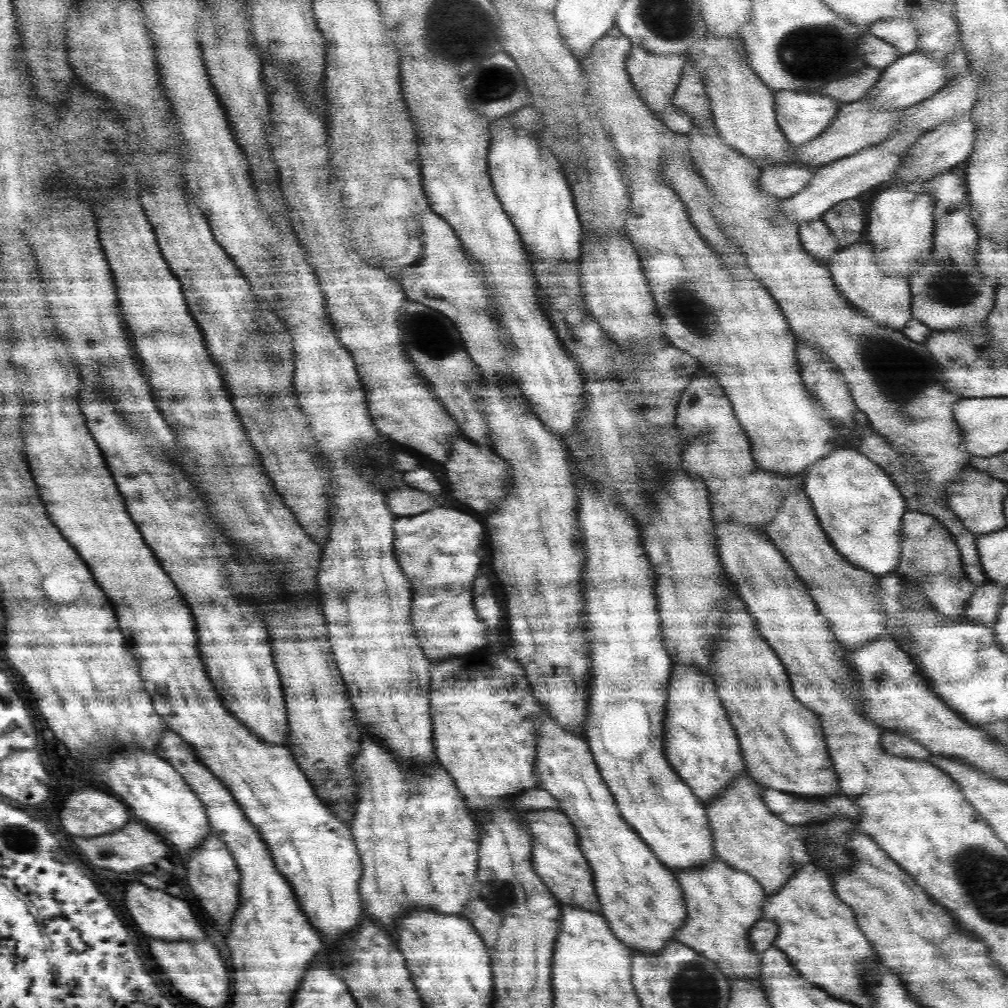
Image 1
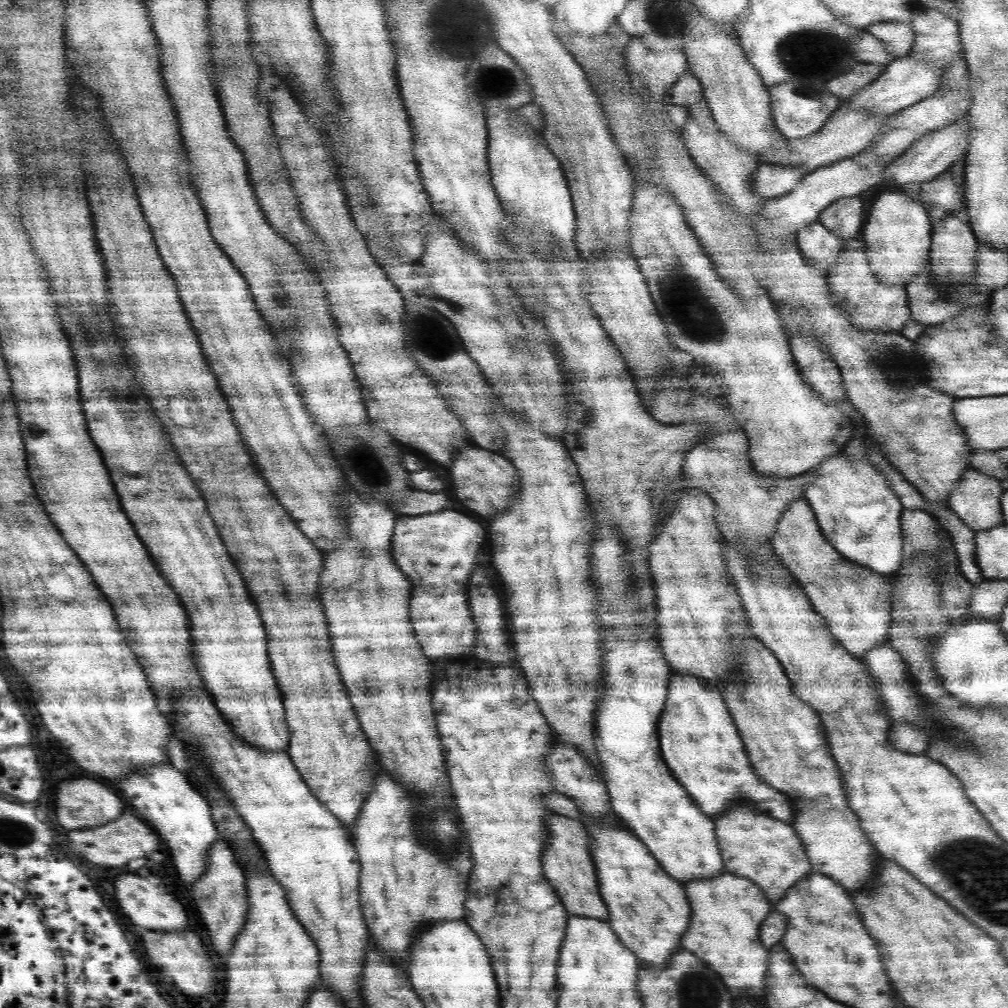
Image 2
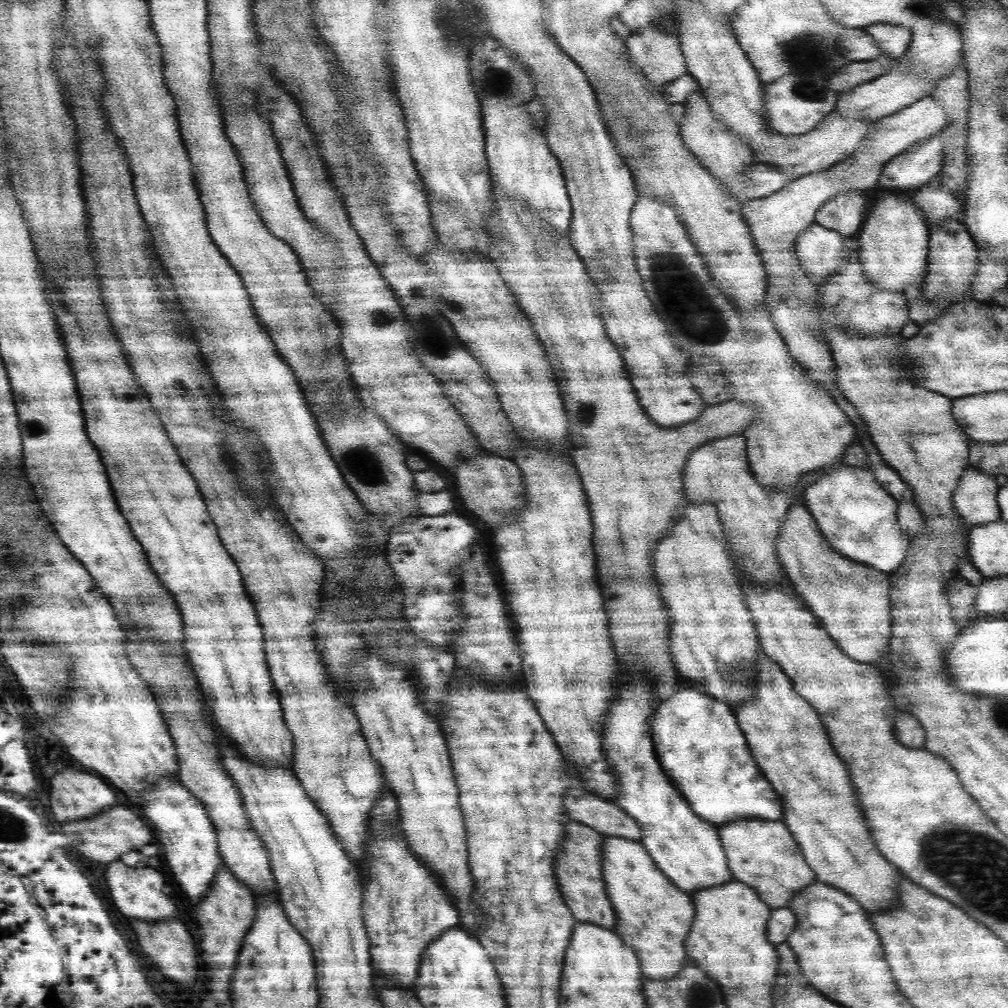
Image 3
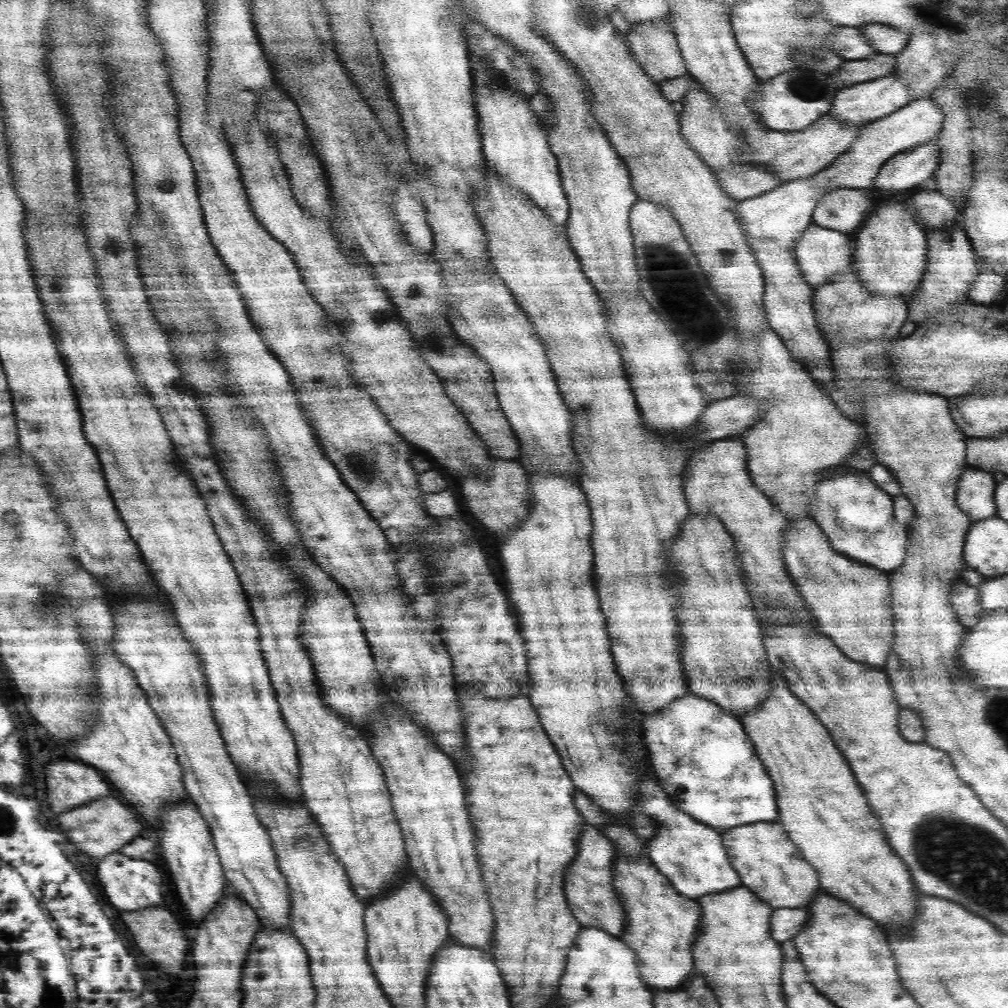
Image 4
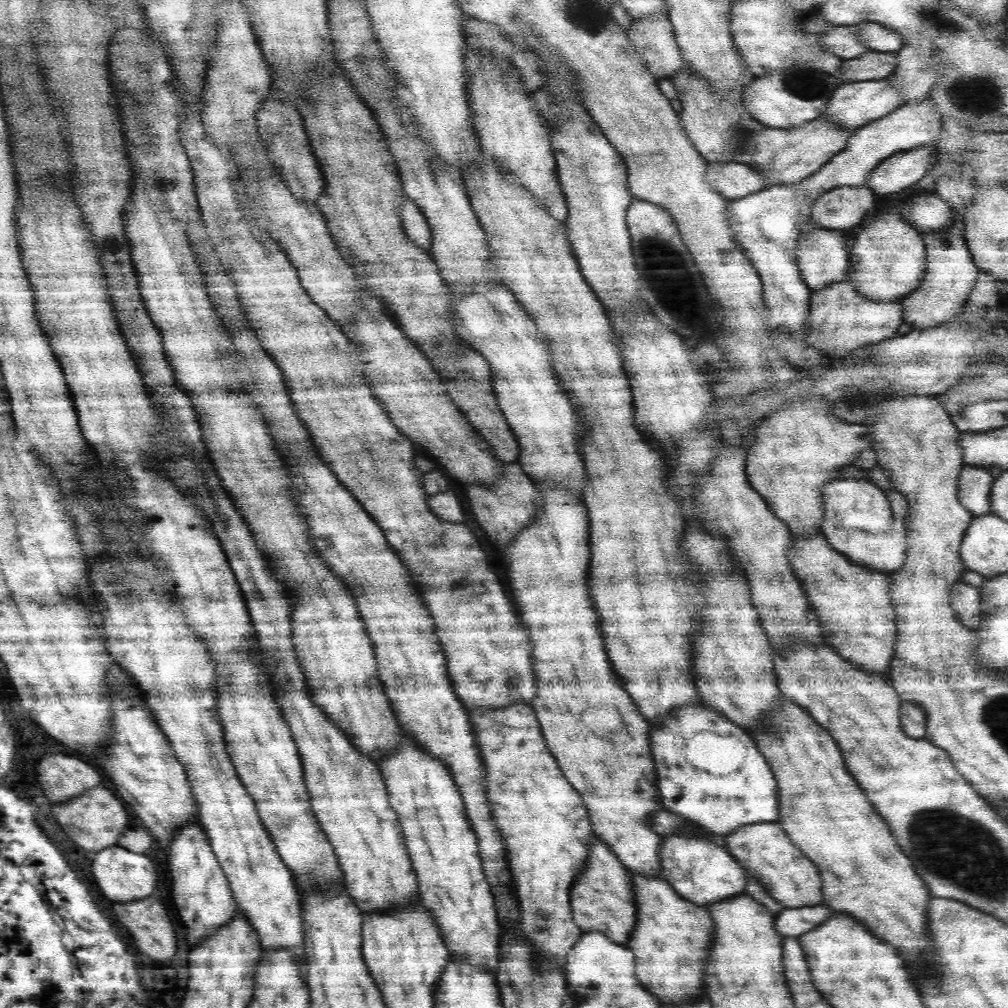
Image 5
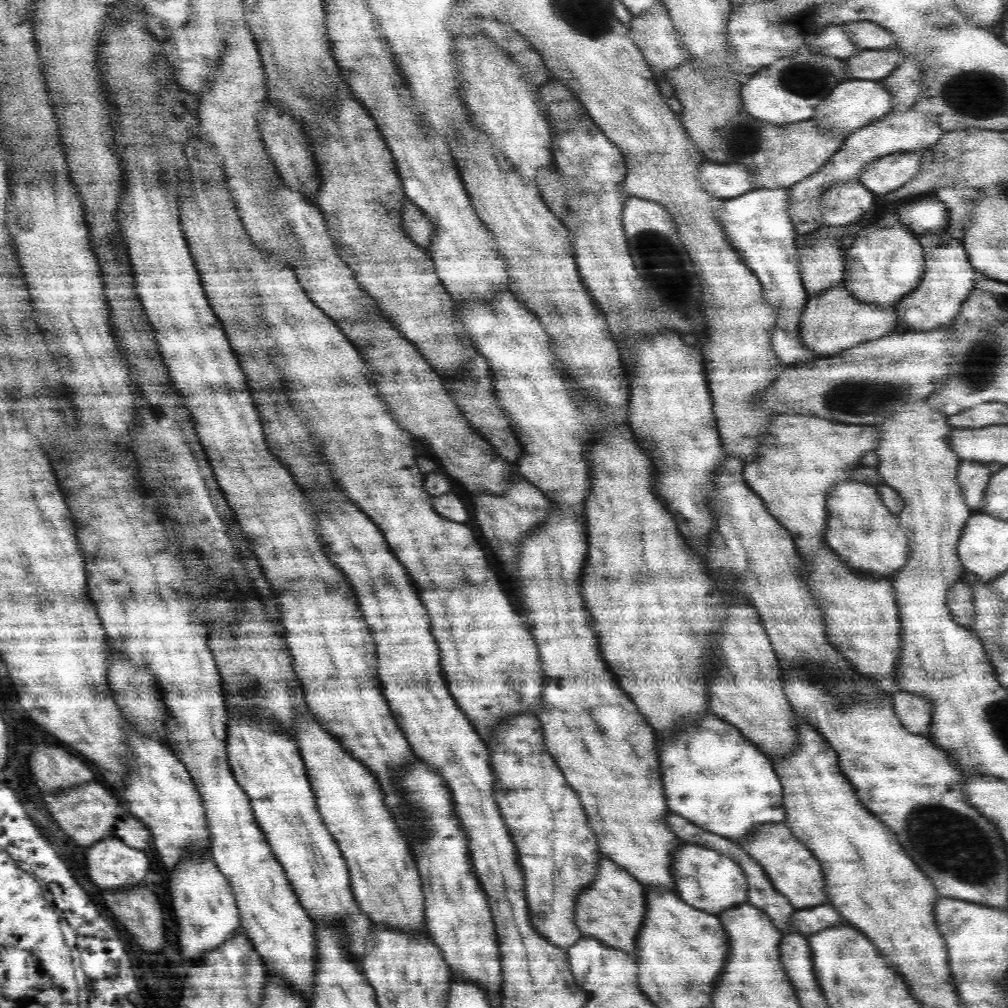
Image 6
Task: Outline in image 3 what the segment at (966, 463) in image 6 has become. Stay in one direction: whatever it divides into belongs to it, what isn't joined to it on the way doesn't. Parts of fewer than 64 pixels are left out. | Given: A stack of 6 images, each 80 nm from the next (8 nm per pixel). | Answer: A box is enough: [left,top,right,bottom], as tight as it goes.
[954,467,1001,525]

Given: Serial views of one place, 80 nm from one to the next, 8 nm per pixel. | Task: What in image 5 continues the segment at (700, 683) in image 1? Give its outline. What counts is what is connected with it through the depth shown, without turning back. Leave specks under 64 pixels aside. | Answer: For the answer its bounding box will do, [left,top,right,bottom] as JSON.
[650,704,780,835]

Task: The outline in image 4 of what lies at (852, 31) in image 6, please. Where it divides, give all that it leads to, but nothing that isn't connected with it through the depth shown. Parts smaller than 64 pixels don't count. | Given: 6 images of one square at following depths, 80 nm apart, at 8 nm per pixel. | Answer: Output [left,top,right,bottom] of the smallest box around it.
[858,23,909,55]

